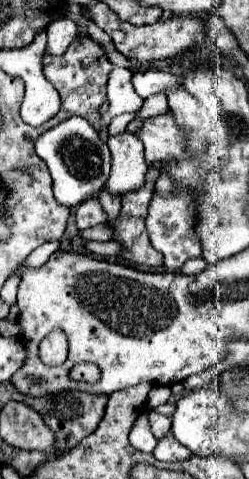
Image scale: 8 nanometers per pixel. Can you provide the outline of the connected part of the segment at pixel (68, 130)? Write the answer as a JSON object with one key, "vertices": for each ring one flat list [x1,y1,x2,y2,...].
{"vertices":[[81,116,67,118,65,122,41,134,35,142,35,152,49,166,49,172,53,176,53,192,59,204,79,206,83,200,99,194,99,190,109,180,109,146,99,138,99,132]]}

